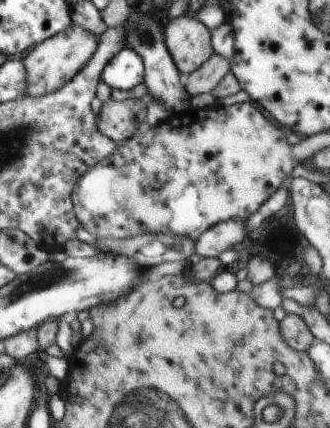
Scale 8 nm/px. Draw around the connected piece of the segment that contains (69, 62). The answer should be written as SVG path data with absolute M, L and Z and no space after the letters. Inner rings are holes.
M72 24L65 31L34 46L30 52L21 57L25 70L24 96L41 97L64 86L92 58L98 42L98 38L89 30Z

